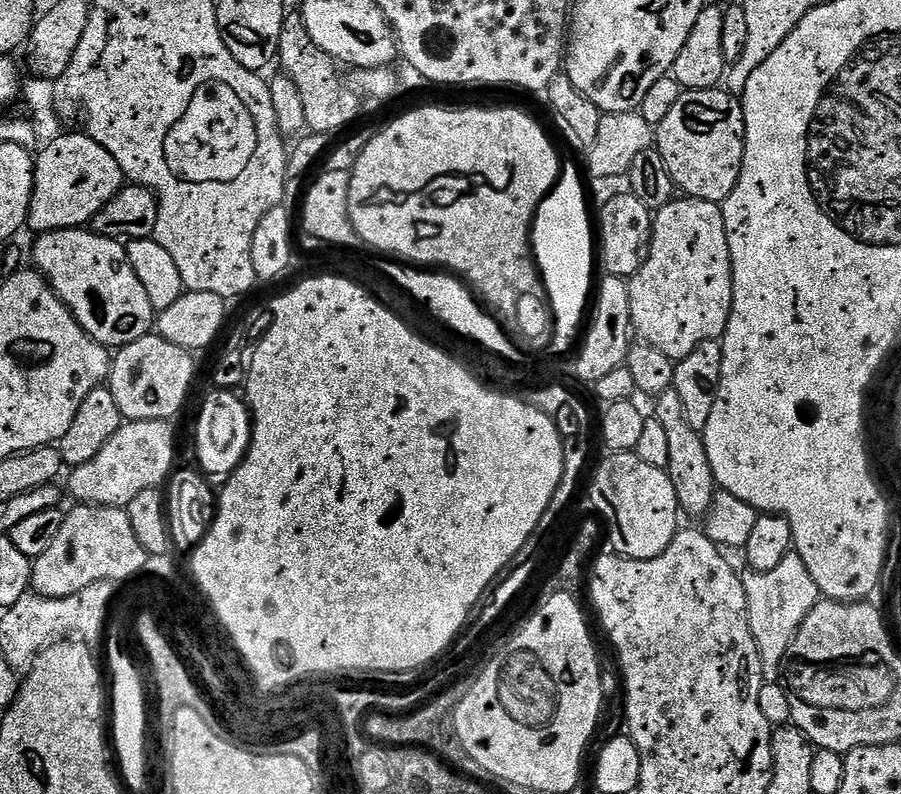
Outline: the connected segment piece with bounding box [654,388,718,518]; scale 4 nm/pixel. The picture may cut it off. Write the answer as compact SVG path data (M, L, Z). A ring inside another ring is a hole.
M675 388L655 397L654 404L656 404L654 419L662 422L662 427L666 430L670 450L670 462L666 471L670 482L674 482L674 494L680 503L681 513L685 517L704 518L708 515L718 491L714 470L706 454L704 437L694 430L694 426L690 426L690 422L686 422L686 410L682 410L682 398L678 398Z

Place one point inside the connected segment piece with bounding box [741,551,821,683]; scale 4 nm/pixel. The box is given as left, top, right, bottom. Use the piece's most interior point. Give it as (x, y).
(778, 600)

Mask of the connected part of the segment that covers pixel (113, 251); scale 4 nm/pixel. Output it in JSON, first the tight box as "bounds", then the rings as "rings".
{"bounds":[31,227,153,349],"rings":[[[87,227],[41,232],[32,246],[31,263],[74,314],[82,330],[105,348],[122,349],[153,331],[150,298],[142,282],[138,282],[128,249],[121,241],[99,236]]]}

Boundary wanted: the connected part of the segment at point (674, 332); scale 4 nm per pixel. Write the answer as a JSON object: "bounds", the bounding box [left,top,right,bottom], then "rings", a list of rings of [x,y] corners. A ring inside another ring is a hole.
{"bounds":[627,198,732,362],"rings":[[[673,198],[666,207],[659,209],[658,216],[661,220],[659,218],[653,223],[648,257],[627,281],[630,318],[635,335],[643,343],[662,350],[662,354],[679,362],[704,340],[720,340],[723,337],[732,309],[732,255],[726,242],[721,205],[705,200]]]}

